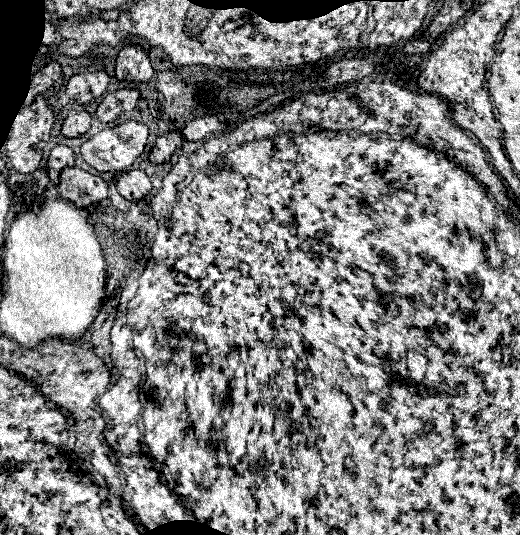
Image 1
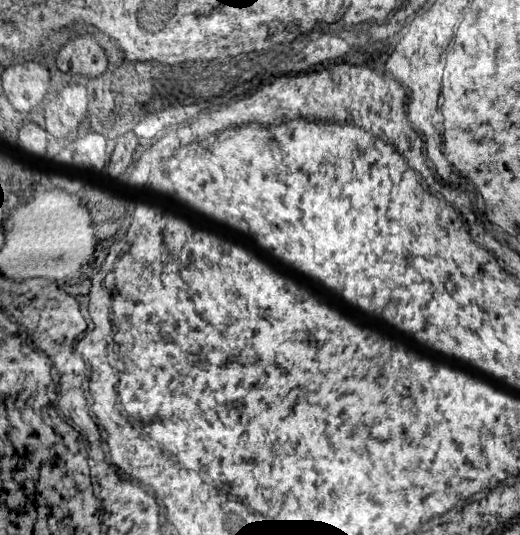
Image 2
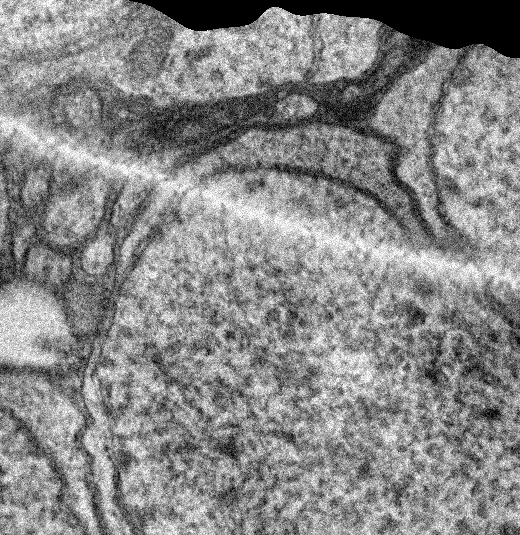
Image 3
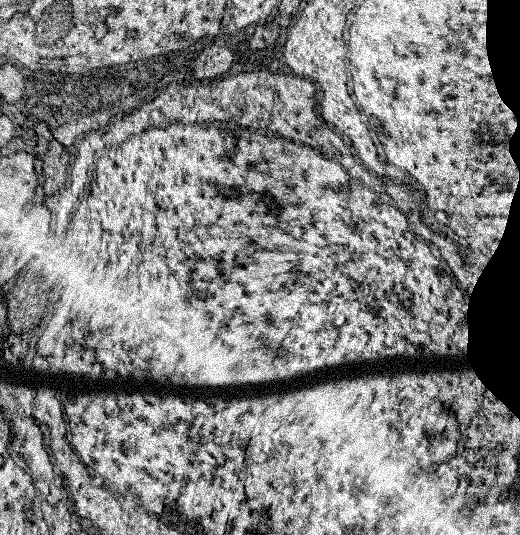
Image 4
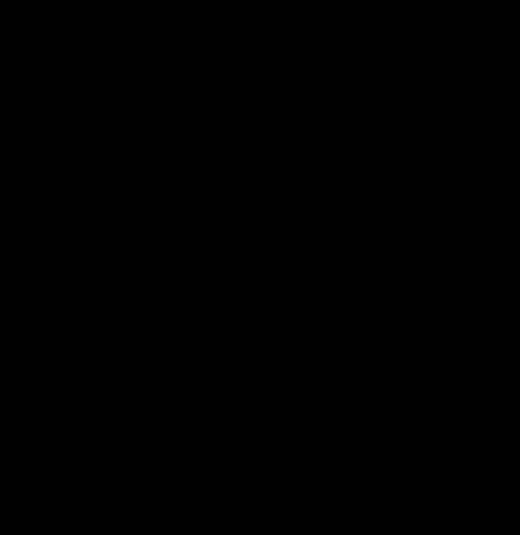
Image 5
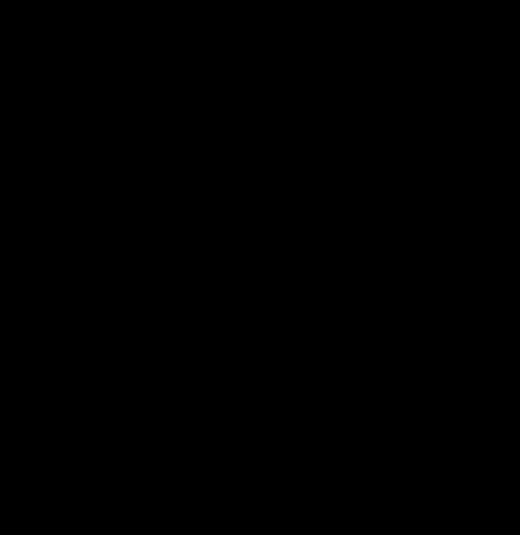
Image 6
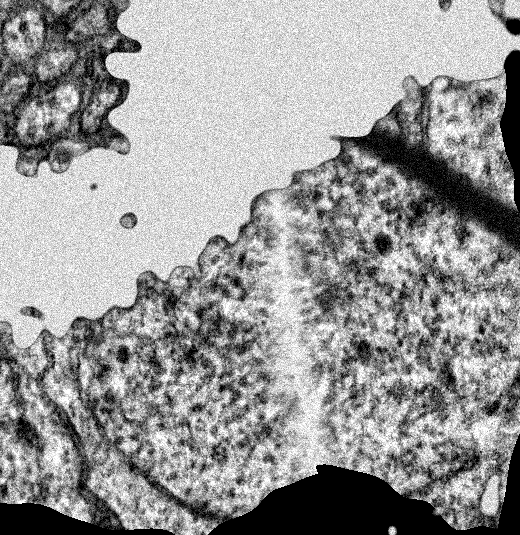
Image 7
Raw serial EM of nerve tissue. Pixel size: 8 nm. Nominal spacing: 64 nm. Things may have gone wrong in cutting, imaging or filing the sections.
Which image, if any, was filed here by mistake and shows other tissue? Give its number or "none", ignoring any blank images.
none

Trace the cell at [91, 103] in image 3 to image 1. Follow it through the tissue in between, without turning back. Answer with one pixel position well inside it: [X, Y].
[133, 64]

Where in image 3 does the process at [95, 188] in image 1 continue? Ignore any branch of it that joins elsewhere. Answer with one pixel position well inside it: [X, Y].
[50, 268]

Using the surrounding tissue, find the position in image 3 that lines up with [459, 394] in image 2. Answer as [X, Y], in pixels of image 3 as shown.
[440, 489]

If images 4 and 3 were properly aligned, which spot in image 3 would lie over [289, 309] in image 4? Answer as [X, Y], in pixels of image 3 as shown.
[356, 369]

